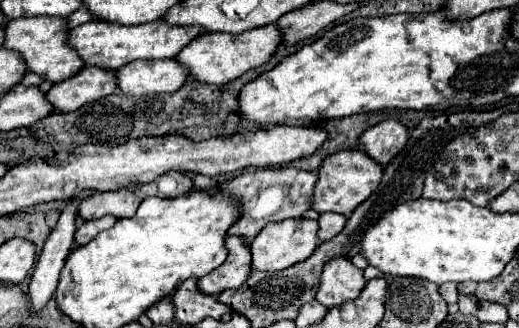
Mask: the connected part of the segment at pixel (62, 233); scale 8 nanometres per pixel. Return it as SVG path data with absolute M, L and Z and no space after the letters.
M89 190L73 196L69 200L69 204L65 206L65 210L61 212L61 218L55 226L55 230L49 234L43 252L39 256L37 268L33 270L33 278L29 284L29 296L31 296L31 304L33 304L33 312L41 310L47 300L55 294L57 282L59 282L59 272L67 260L69 248L73 244L73 234L75 234L75 218L77 218L77 206L81 202L83 196L93 194Z

